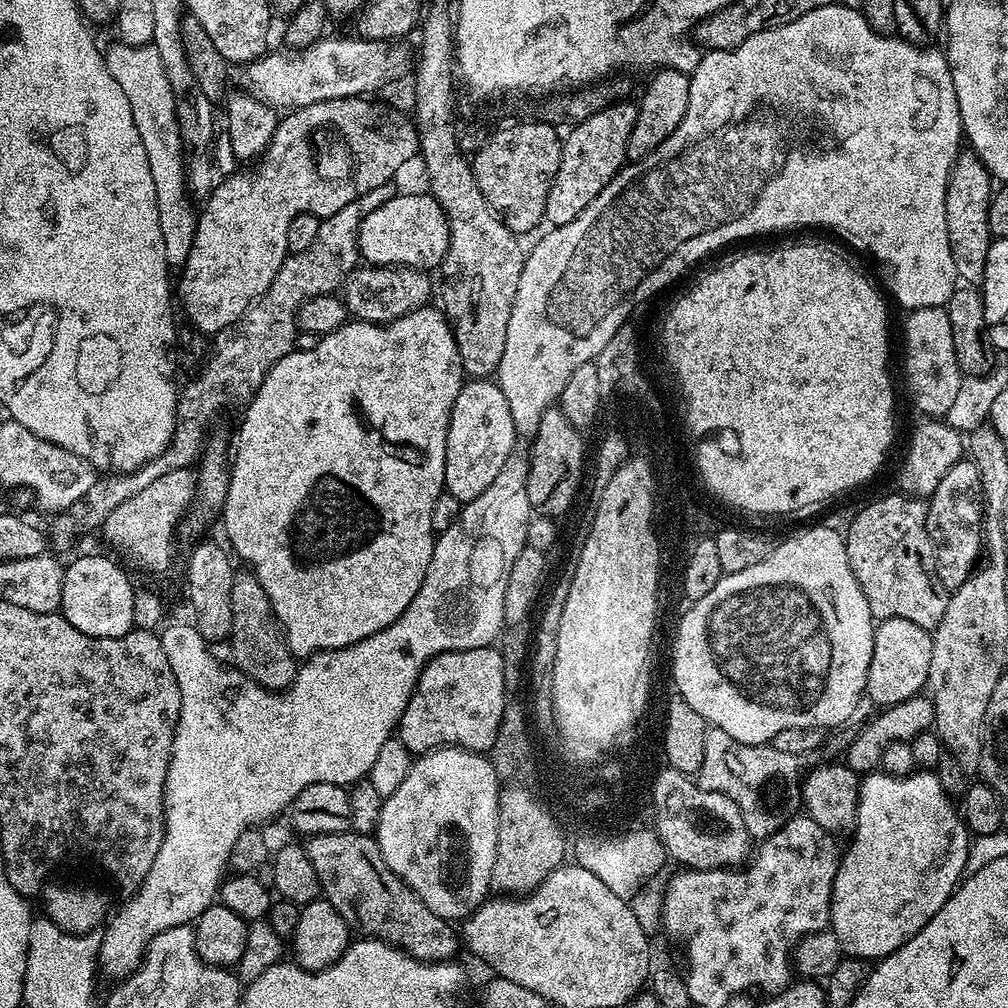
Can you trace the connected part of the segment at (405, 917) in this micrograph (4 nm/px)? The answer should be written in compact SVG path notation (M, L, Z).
M354 831L335 832L332 835L316 835L309 837L304 849L310 862L314 865L314 872L318 875L321 893L330 902L338 914L349 927L356 929L361 935L371 939L384 940L390 946L400 947L404 952L411 954L416 960L438 961L452 960L457 950L460 950L460 938L453 930L449 921L441 919L416 894L400 876L394 874L385 859L382 858L381 848L375 837L367 833Z

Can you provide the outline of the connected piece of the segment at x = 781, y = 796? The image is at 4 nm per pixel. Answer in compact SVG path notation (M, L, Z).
M709 727L706 734L706 754L698 773L701 788L726 794L742 810L742 822L753 838L774 834L802 808L801 757L782 754L768 744L739 744L726 730Z

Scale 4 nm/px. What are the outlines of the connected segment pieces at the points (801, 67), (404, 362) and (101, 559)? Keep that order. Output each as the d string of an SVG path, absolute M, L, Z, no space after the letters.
M830 2L818 10L810 10L810 14L802 14L802 18L794 18L794 22L762 30L746 38L746 42L742 42L737 48L705 51L688 81L690 102L686 106L682 122L678 122L678 130L674 130L674 134L670 134L670 138L666 138L662 146L658 146L641 160L625 163L620 173L606 186L606 190L602 190L602 194L598 194L598 198L594 198L594 202L590 202L590 206L586 206L586 210L582 210L582 214L578 214L574 222L548 230L552 232L546 233L525 255L522 278L518 278L518 294L514 294L510 326L506 326L506 350L502 350L502 362L498 362L494 377L502 394L506 394L517 437L531 438L536 435L541 414L546 412L554 398L562 394L566 378L570 378L570 374L574 374L578 366L599 354L606 342L618 332L620 320L624 320L624 312L629 312L632 304L640 300L640 296L648 296L652 288L660 288L664 280L672 280L672 276L676 276L676 272L680 272L680 268L684 268L688 260L704 256L708 248L716 248L724 244L724 240L732 240L735 236L760 232L767 237L772 232L784 232L787 228L819 230L824 224L836 224L836 228L844 228L857 238L862 238L864 244L872 248L872 256L880 256L888 260L888 264L892 264L890 287L904 310L945 307L958 287L950 241L947 238L946 194L952 167L962 151L964 127L960 121L952 71L947 55L941 49L939 52L936 46L911 44L908 40L901 40L899 35L875 32L859 7L847 8L844 4Z
M432 307L416 308L389 324L349 319L338 330L319 337L306 350L286 354L286 358L279 360L269 370L260 387L247 401L248 409L236 432L234 455L230 460L232 477L222 509L224 532L228 535L227 543L231 551L248 563L245 565L265 590L284 640L296 658L307 658L322 650L350 646L354 642L362 642L362 638L370 638L370 634L378 634L378 630L394 623L404 613L406 606L414 602L414 594L418 594L418 586L422 586L422 578L426 578L426 566L430 566L430 554L436 545L432 515L444 492L450 414L454 410L458 390L462 390L466 379L452 325L439 307Z
M80 556L64 569L60 612L82 634L117 640L133 631L134 598L134 585L127 574L104 556Z

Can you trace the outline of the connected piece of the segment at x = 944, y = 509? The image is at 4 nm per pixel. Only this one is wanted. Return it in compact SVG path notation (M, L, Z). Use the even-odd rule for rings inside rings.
M961 458L938 482L928 500L926 530L936 551L936 569L942 586L955 590L976 571L984 543L984 496L978 466L970 458Z

